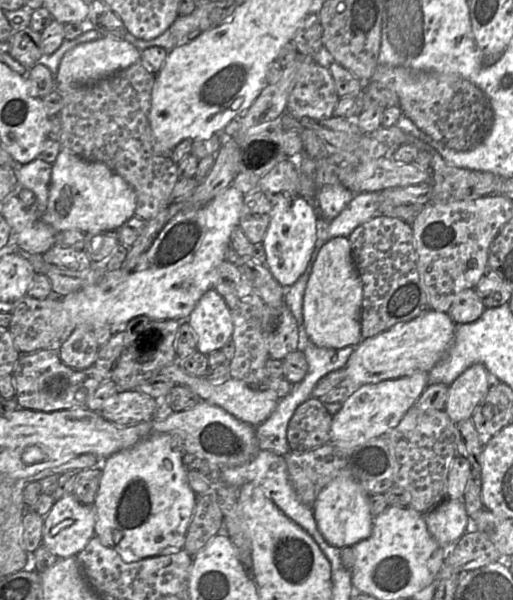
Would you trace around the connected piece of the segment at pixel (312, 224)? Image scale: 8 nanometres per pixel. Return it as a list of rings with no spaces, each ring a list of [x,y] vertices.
[[[300,196],[290,197],[272,205],[269,225],[262,245],[266,267],[285,290],[288,290],[305,271],[317,239],[316,207]]]

